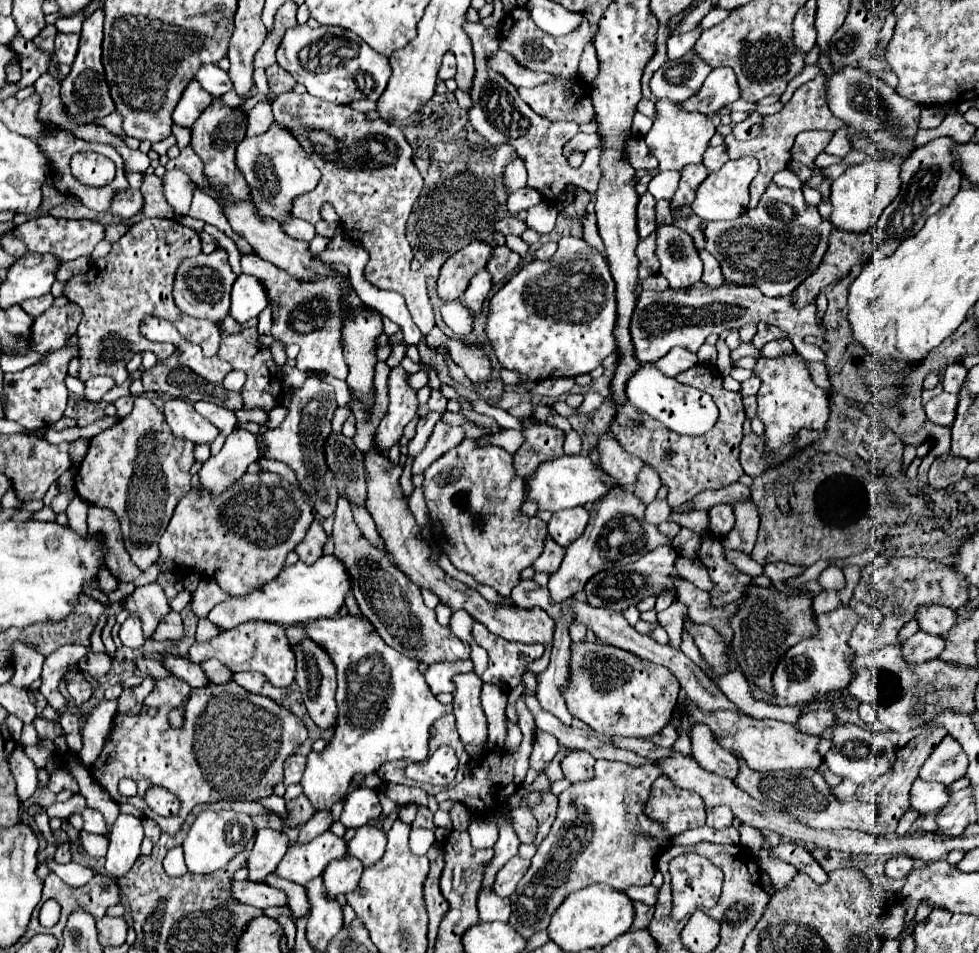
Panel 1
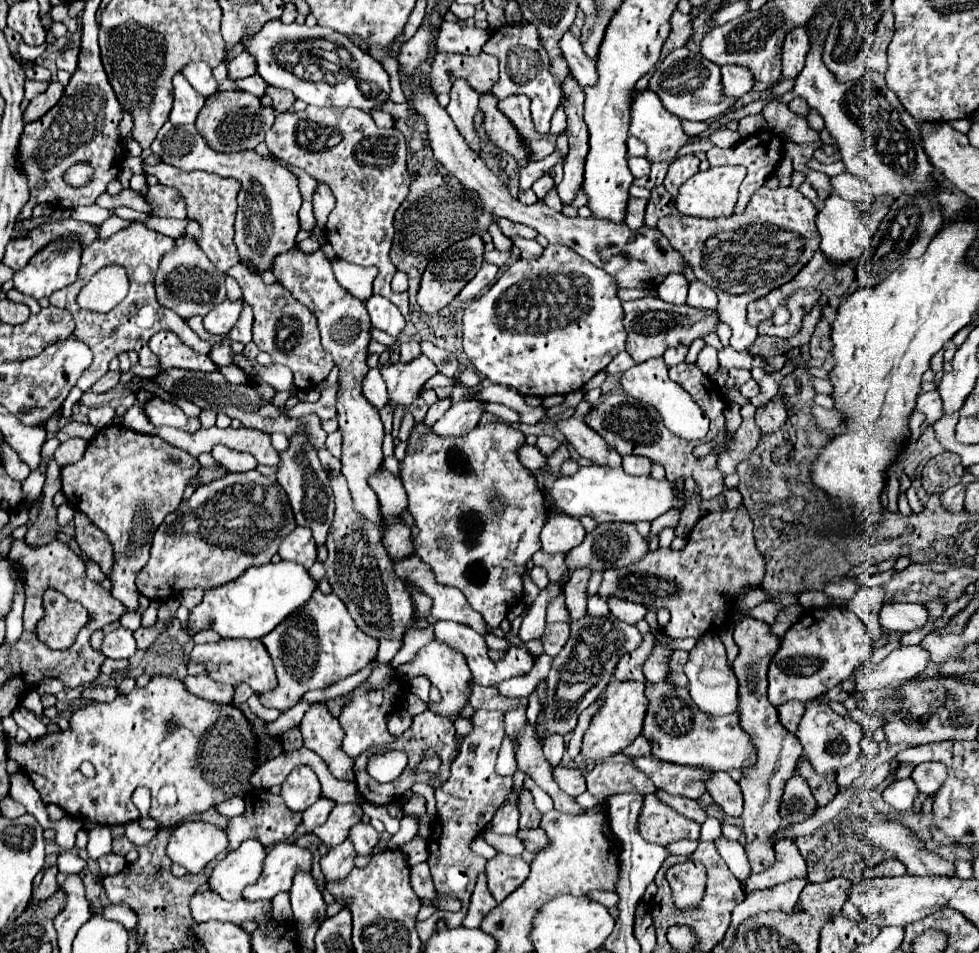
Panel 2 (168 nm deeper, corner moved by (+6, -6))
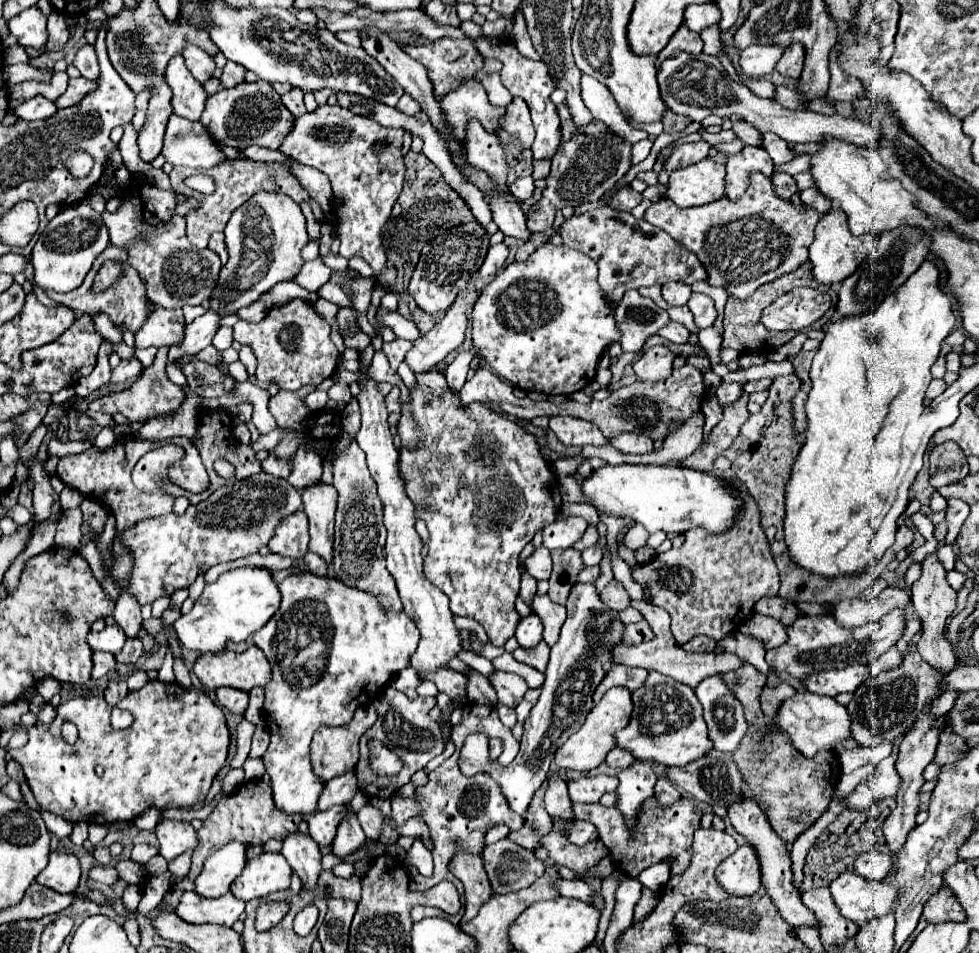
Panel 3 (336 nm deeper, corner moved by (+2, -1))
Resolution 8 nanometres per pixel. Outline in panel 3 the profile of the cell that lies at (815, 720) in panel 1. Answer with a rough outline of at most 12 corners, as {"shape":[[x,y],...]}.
{"shape":[[788,683],[764,687],[760,707],[764,715],[776,719],[778,705],[796,695]]}

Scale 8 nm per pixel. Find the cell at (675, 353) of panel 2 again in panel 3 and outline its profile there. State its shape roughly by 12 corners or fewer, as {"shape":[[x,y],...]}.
{"shape":[[668,321],[658,335],[672,343],[686,343],[690,331],[682,323]]}

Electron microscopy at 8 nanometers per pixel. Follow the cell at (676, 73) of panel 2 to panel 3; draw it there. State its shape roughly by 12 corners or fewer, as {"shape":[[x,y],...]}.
{"shape":[[666,59],[660,95],[702,121],[740,115],[788,143],[878,147],[880,125],[790,111],[732,81],[720,61]]}

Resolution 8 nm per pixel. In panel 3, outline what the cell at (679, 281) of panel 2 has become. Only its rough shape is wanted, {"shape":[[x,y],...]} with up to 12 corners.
{"shape":[[666,283],[662,299],[668,305],[686,305],[690,287],[684,283]]}

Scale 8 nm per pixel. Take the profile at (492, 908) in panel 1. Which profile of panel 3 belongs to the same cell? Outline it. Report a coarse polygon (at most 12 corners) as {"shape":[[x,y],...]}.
{"shape":[[458,851],[450,871],[462,881],[470,921],[492,897],[480,855]]}

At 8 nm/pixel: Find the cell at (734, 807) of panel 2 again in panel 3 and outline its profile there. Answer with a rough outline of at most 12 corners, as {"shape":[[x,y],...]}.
{"shape":[[752,797],[728,819],[758,851],[760,879],[792,927],[816,927],[794,883],[790,851]]}

